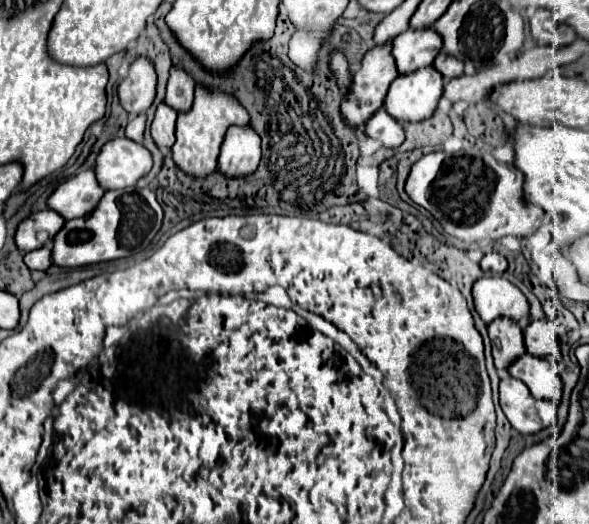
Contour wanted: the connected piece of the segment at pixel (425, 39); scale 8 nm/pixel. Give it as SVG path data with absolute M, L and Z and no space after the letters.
M429 26L421 30L407 28L393 42L393 56L399 72L411 72L429 66L443 48L441 36Z

